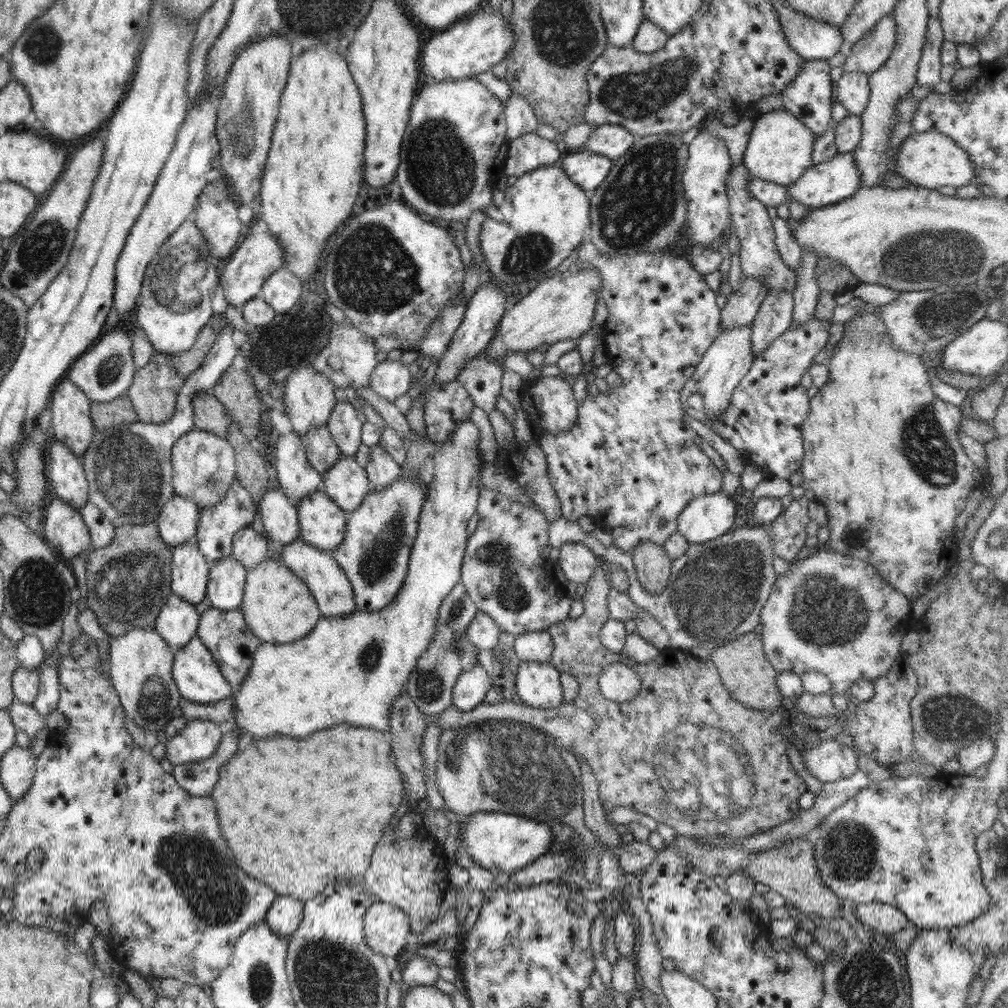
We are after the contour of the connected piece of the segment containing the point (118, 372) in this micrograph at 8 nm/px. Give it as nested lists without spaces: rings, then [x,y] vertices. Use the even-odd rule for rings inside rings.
[[[116,324],[112,332],[100,337],[75,359],[65,376],[91,401],[112,402],[128,391],[128,388],[134,382],[135,372],[132,339],[120,329],[120,325]]]

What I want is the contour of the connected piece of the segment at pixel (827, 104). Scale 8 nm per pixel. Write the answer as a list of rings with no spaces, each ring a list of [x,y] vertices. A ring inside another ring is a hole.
[[[828,59],[824,60],[805,60],[798,76],[783,88],[779,98],[782,100],[783,109],[794,117],[798,117],[814,134],[814,139],[824,135],[832,124],[832,81],[830,81],[830,66]]]

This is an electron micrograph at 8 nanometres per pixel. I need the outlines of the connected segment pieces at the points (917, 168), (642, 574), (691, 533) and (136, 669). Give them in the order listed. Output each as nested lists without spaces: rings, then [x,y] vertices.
[[[940,132],[912,134],[906,138],[896,155],[896,173],[912,186],[935,190],[940,186],[964,186],[974,184],[976,172],[969,154]]]
[[[641,542],[632,554],[636,574],[640,585],[650,595],[664,593],[673,562],[669,559],[665,549],[652,542]]]
[[[724,492],[694,497],[678,515],[677,531],[693,544],[729,533],[736,518],[736,503]]]
[[[155,628],[128,629],[124,636],[111,637],[108,674],[124,713],[138,727],[159,732],[172,720],[172,710],[182,698],[173,679],[175,654]]]

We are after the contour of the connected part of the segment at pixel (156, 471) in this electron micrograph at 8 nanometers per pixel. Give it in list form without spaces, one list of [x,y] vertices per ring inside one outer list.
[[[232,325],[217,335],[205,361],[189,377],[179,391],[174,414],[160,424],[136,421],[96,430],[81,461],[89,482],[87,500],[93,502],[115,526],[139,525],[154,520],[167,500],[175,494],[172,482],[171,452],[174,443],[195,428],[192,399],[199,392],[210,391],[225,370],[232,365],[240,346],[234,343]]]

